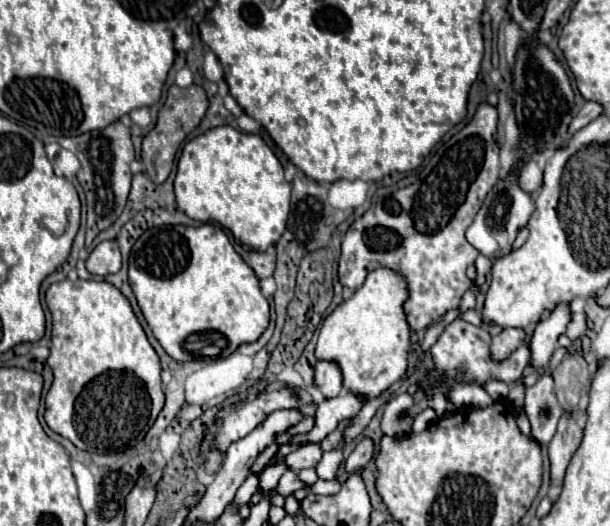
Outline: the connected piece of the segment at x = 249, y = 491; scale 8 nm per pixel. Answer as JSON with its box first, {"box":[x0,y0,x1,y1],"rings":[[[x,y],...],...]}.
{"box":[235,475,259,507],"rings":[[[249,475],[249,477],[243,481],[243,485],[239,487],[237,495],[235,495],[235,505],[237,505],[237,507],[243,507],[245,503],[249,503],[251,495],[253,495],[253,493],[257,493],[257,489],[259,489],[257,475]]]}

